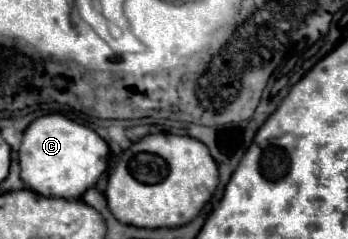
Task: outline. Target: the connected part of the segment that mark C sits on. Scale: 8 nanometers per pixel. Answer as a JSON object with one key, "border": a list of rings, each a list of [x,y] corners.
{"border":[[[59,113],[43,115],[35,119],[23,133],[23,143],[18,150],[21,179],[31,191],[39,195],[79,199],[107,169],[107,155],[109,145],[93,129]]]}

